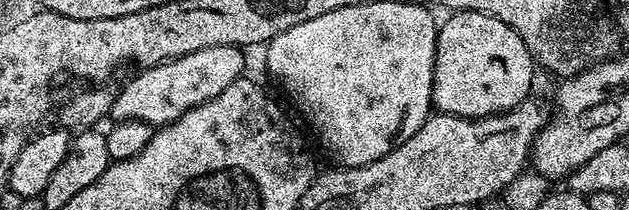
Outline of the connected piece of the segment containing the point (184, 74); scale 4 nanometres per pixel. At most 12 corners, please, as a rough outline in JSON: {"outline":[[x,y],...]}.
{"outline":[[211,46],[136,72],[112,118],[155,129],[242,78],[244,52]]}

